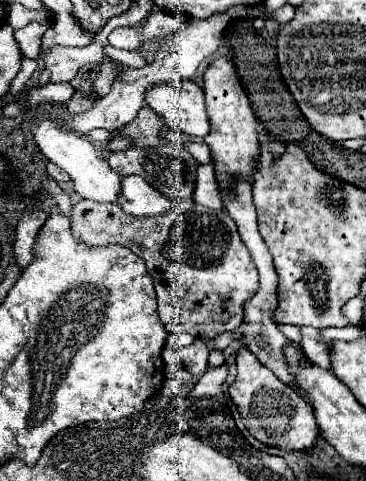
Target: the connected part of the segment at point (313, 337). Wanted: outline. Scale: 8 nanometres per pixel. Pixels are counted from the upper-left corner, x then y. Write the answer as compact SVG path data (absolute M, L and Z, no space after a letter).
M300 328L302 330L302 350L312 360L312 364L330 370L330 346L332 342L324 342L320 338L320 332L314 328Z

